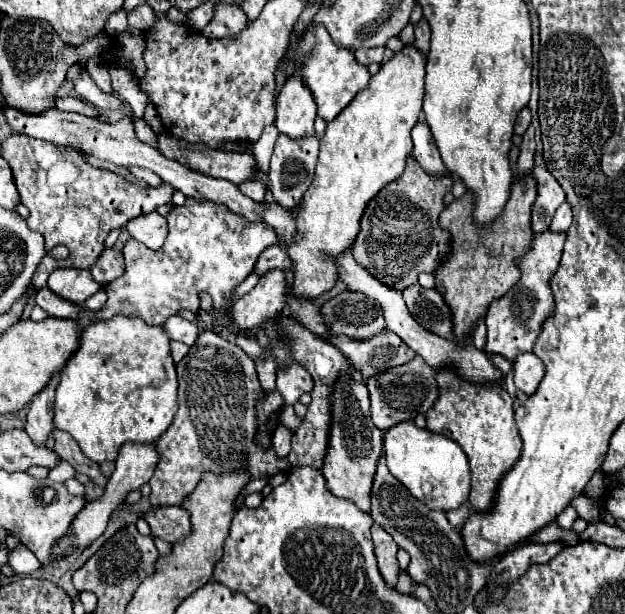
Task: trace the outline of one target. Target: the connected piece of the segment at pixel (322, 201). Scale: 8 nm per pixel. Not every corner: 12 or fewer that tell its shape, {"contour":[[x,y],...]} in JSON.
{"contour":[[408,43],[326,127],[288,247],[314,299],[404,173],[426,55]]}

